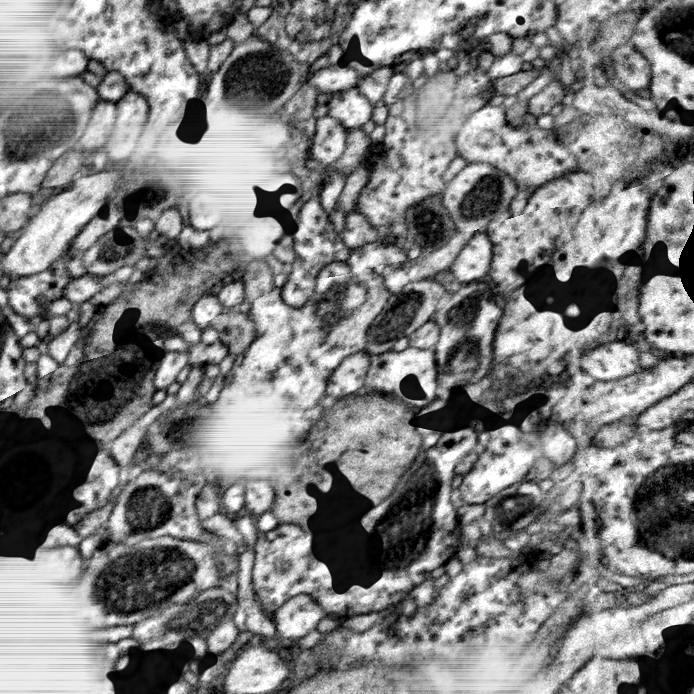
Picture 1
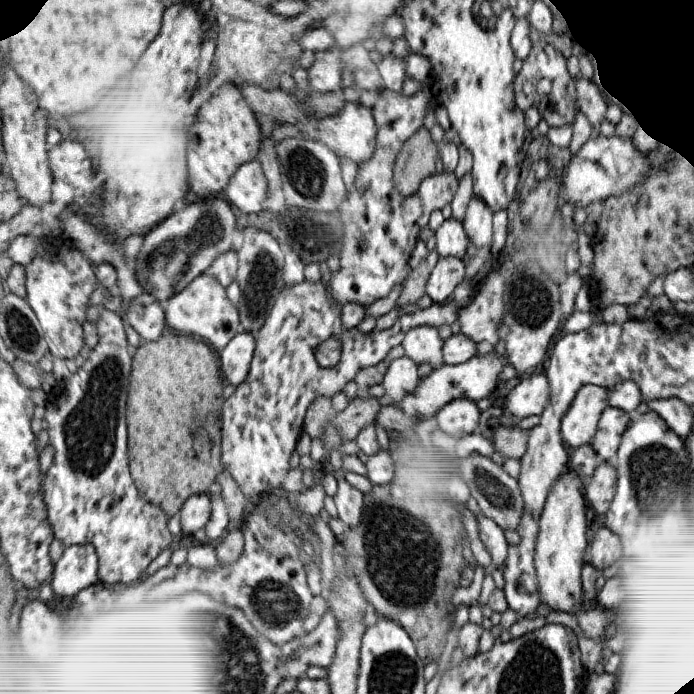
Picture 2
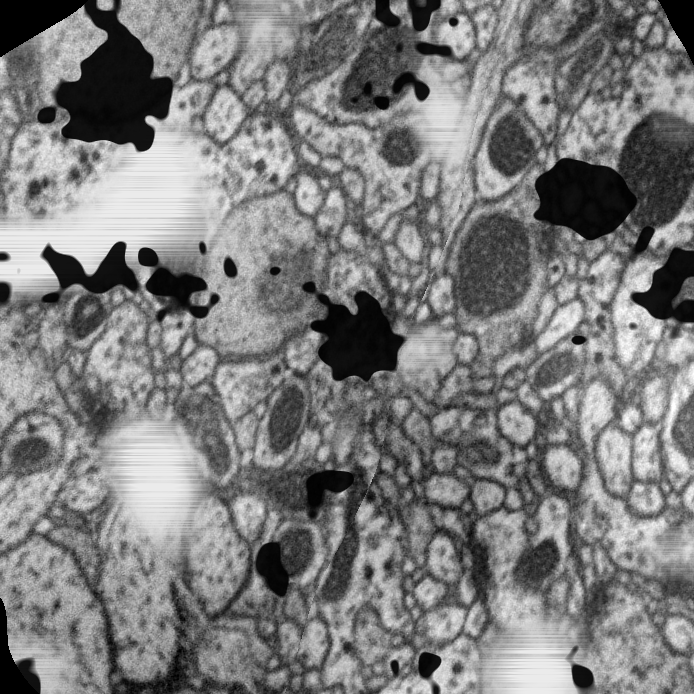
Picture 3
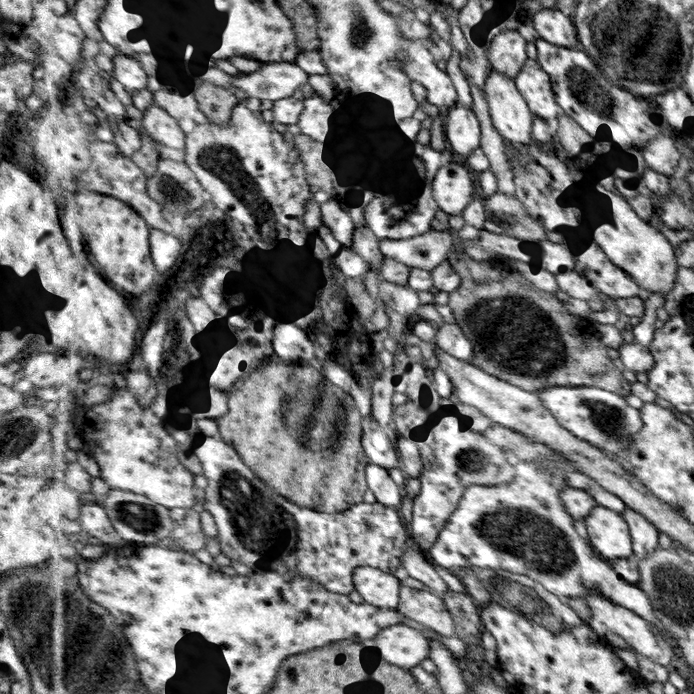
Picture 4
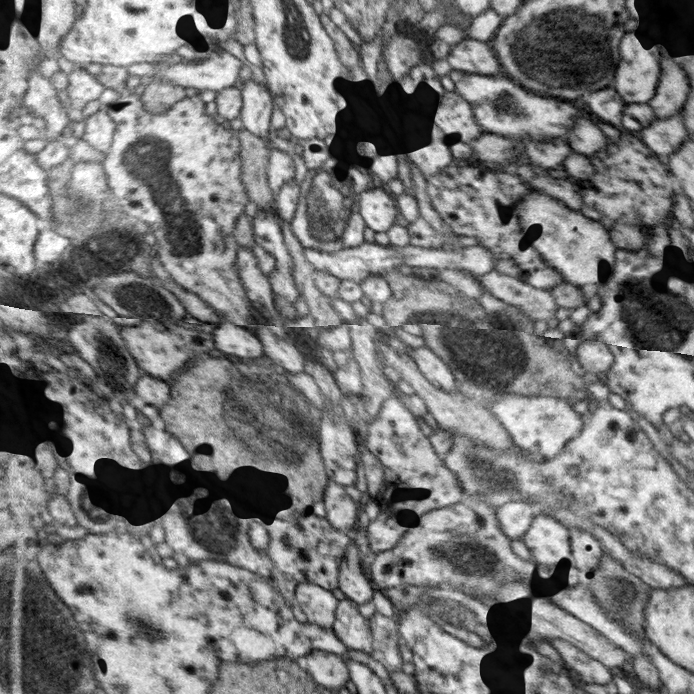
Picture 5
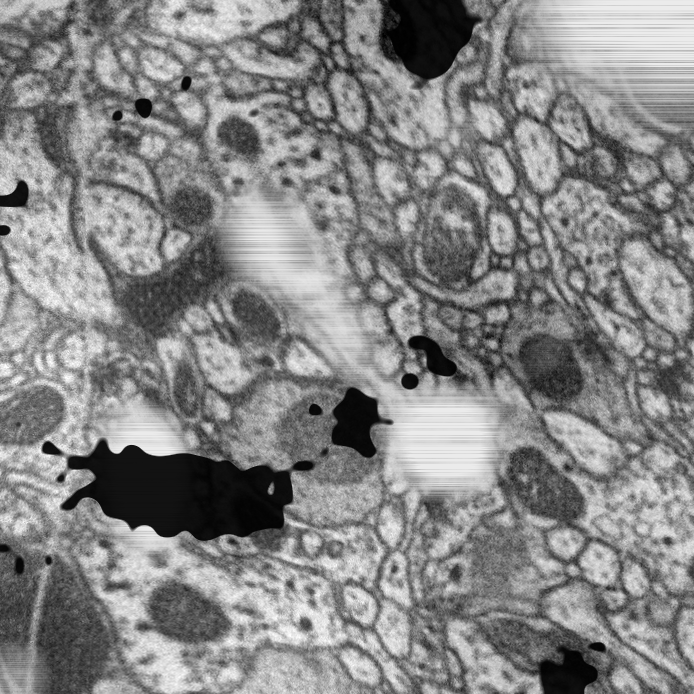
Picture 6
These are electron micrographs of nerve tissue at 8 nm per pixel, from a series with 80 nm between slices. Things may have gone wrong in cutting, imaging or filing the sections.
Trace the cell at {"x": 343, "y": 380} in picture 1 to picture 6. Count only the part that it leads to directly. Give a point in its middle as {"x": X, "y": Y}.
{"x": 303, "y": 360}

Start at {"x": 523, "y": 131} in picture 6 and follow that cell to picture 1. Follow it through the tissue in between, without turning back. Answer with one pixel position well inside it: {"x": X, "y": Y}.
{"x": 131, "y": 112}

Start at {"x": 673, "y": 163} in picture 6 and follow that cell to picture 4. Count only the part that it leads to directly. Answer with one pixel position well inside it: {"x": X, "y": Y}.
{"x": 662, "y": 155}

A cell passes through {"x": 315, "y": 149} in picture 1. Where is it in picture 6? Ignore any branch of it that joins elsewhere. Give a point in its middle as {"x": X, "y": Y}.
{"x": 354, "y": 111}

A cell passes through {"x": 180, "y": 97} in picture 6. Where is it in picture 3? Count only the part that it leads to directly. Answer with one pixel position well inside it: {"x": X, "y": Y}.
{"x": 312, "y": 637}

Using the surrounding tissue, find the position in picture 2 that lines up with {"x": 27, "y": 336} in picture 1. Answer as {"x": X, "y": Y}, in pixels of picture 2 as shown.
{"x": 506, "y": 625}

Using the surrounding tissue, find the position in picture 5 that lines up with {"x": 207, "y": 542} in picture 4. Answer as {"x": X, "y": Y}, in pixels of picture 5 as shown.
{"x": 154, "y": 533}

